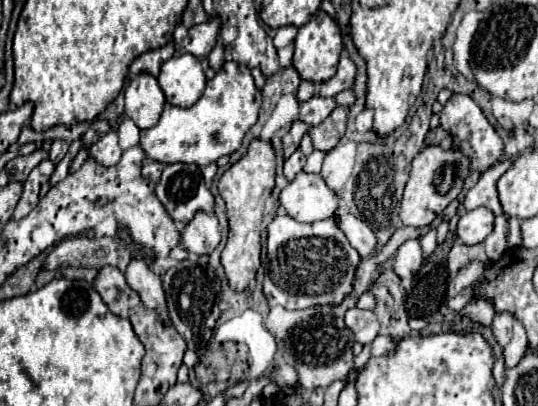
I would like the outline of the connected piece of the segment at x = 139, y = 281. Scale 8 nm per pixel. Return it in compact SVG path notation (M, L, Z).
M134 258L130 260L126 272L126 282L130 284L132 290L136 290L142 298L142 302L156 310L160 314L160 322L164 322L166 326L170 324L168 322L168 310L166 310L166 298L164 298L164 290L162 290L162 282L160 282L160 276L156 276L148 264L140 258Z

